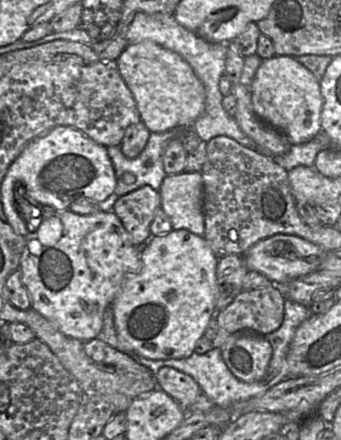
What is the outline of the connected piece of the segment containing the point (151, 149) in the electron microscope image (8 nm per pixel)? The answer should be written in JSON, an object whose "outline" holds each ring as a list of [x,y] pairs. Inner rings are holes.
{"outline":[[[173,128],[163,133],[150,133],[148,142],[141,154],[134,158],[127,158],[120,146],[107,147],[108,155],[112,161],[117,184],[113,195],[105,202],[116,200],[138,188],[149,185],[159,191],[163,179],[166,177],[162,155],[167,143],[177,137],[181,137],[188,128]],[[124,173],[134,174],[135,182],[126,184],[123,181]]]}

